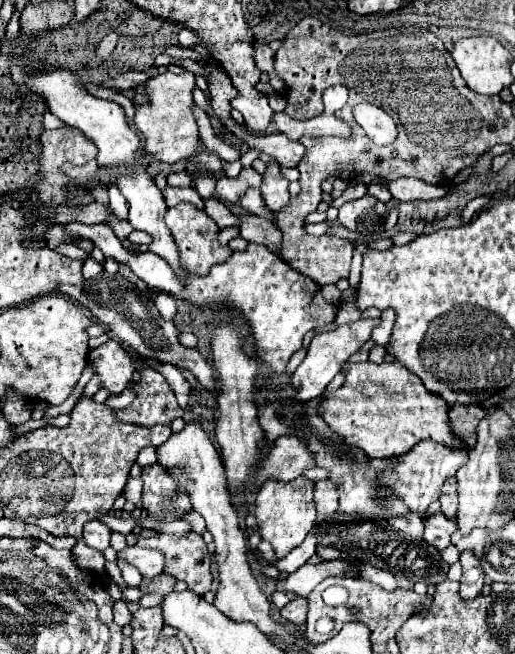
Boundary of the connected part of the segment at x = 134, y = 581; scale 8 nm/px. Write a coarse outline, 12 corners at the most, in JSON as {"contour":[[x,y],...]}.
{"contour":[[119,563],[127,585],[139,585],[141,575],[129,563]]}

